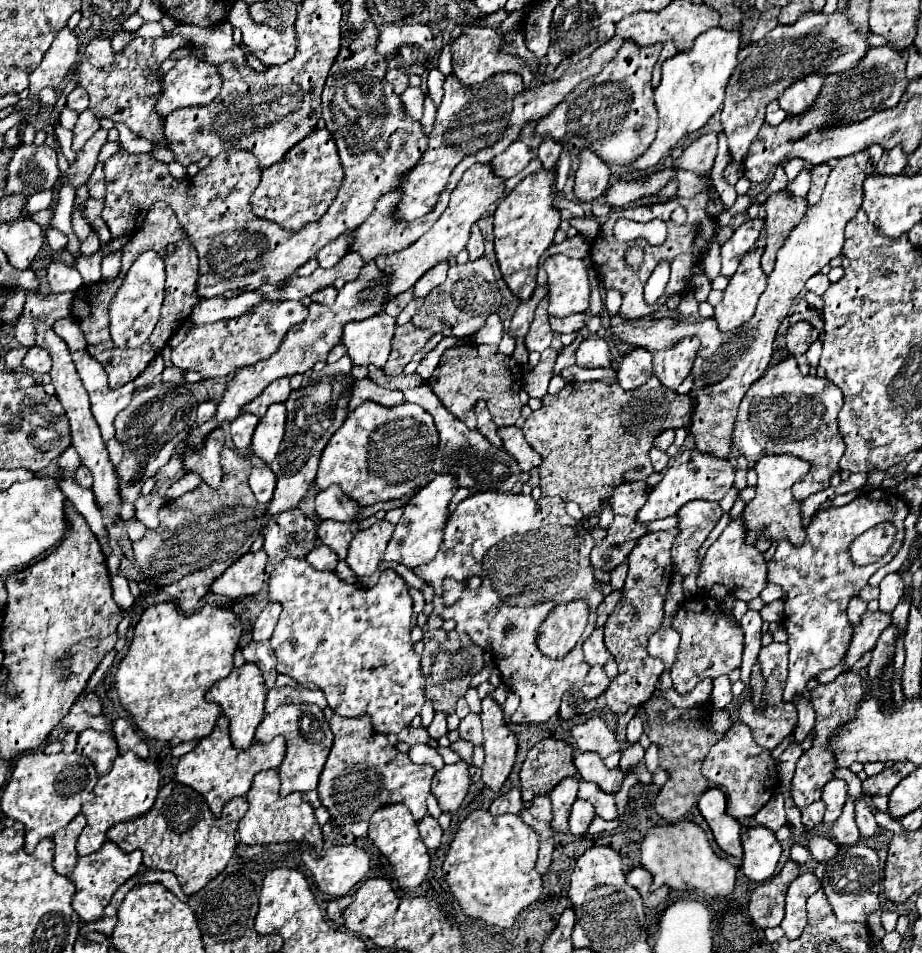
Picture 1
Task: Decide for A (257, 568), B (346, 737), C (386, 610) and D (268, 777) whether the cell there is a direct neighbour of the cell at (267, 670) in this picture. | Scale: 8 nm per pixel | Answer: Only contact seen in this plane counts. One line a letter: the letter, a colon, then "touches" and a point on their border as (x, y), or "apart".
A: apart
B: apart
C: touches (276, 658)
D: apart

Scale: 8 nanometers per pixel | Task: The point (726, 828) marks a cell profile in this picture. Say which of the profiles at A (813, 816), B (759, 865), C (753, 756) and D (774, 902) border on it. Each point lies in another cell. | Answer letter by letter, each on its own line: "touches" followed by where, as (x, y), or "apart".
A: apart
B: touches (741, 843)
C: touches (725, 802)
D: apart

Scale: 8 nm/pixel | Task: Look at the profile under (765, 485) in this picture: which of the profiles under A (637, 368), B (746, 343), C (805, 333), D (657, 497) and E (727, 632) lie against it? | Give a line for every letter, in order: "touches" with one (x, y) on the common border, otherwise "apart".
A: apart
B: apart
C: apart
D: apart
E: apart

